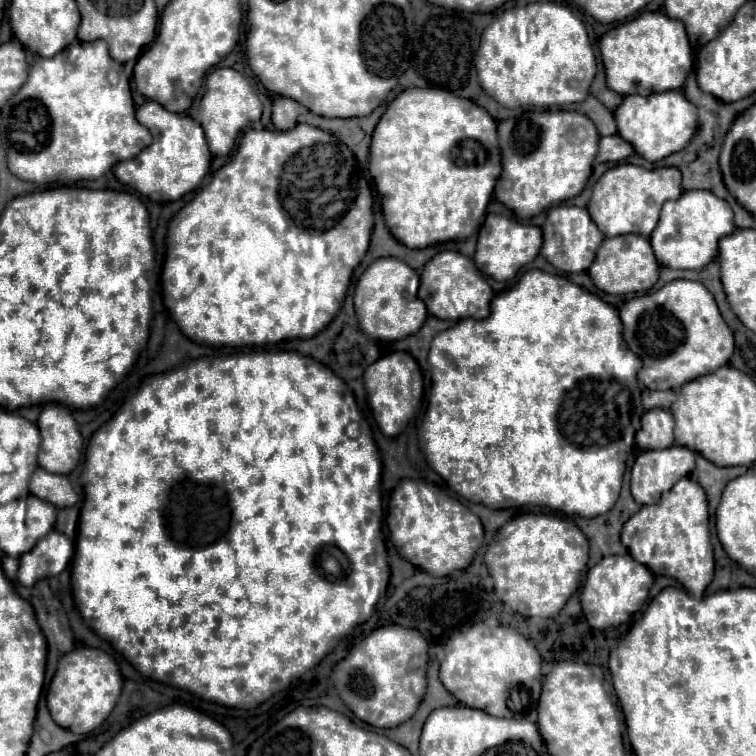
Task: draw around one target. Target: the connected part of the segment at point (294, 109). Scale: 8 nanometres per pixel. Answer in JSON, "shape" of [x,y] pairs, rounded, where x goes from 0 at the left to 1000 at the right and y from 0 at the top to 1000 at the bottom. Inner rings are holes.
{"shape":[[[365,130],[360,138],[360,164],[365,172],[384,172],[394,164],[399,140],[386,130]]]}

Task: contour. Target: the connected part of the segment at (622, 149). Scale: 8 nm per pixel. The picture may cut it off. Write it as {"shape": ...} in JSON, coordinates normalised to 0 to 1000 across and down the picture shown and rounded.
{"shape":[[[812,177],[812,180],[794,183],[794,198],[791,198],[788,212],[791,214],[823,214],[833,204],[839,204],[839,196],[828,185],[823,185],[817,177]]]}

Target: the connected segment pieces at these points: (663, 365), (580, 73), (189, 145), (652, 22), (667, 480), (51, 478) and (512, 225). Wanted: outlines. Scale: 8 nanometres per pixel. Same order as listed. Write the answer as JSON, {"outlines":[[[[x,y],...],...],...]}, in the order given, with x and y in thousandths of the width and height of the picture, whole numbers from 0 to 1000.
{"outlines":[[[[889,370],[873,384],[836,394],[820,405],[820,423],[831,460],[849,476],[844,505],[860,516],[897,516],[902,508],[963,481],[971,466],[971,444],[952,418],[944,392],[926,373]]],[[[733,3],[677,11],[648,32],[638,42],[627,87],[640,122],[669,143],[770,135],[788,98],[788,77],[772,32],[749,8]]],[[[201,132],[190,135],[183,143],[180,159],[198,172],[201,190],[190,196],[180,209],[156,214],[151,222],[153,235],[161,243],[177,249],[180,254],[196,259],[201,267],[212,267],[212,270],[230,267],[243,257],[259,251],[267,243],[270,233],[275,230],[278,209],[280,209],[267,167],[246,151],[220,148],[209,135]]],[[[849,16],[836,26],[804,40],[794,50],[794,71],[807,119],[831,127],[857,127],[865,122],[899,119],[915,93],[915,61],[905,32],[886,26],[876,16]]],[[[905,590],[849,598],[836,616],[833,648],[844,667],[868,667],[876,651],[918,622],[921,601]]],[[[50,619],[40,632],[40,653],[71,667],[74,672],[90,672],[103,664],[103,653],[98,651],[93,635],[82,627],[61,624],[58,619]]],[[[646,283],[632,310],[627,349],[640,365],[648,365],[659,373],[669,373],[677,370],[690,352],[701,349],[712,339],[714,325],[717,325],[717,304],[712,299],[698,299],[688,296],[685,291],[675,291],[659,283]]]]}

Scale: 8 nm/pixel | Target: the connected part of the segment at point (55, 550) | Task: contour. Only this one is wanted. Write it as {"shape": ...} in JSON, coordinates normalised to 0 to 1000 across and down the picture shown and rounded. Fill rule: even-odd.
{"shape":[[[69,701],[63,709],[53,712],[45,728],[26,738],[24,767],[29,775],[45,775],[50,767],[74,762],[90,749],[90,733],[95,741],[98,720],[79,704]]]}

